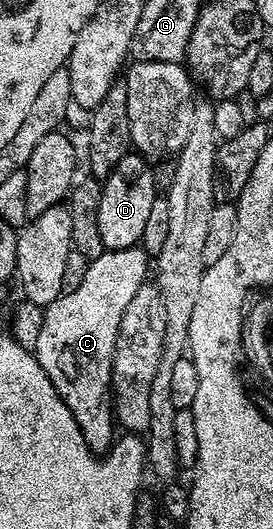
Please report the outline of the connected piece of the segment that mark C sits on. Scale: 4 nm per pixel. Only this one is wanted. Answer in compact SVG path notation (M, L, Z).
M136 245L120 251L104 250L101 257L90 260L85 281L73 293L61 294L43 308L41 334L38 335L37 345L33 348L35 356L41 369L45 369L53 389L57 389L61 401L69 405L69 413L73 413L73 421L77 421L87 442L87 448L96 453L110 451L117 438L111 392L111 366L117 345L117 331L121 325L121 317L125 317L129 301L133 301L137 289L148 275L149 256L142 246Z

